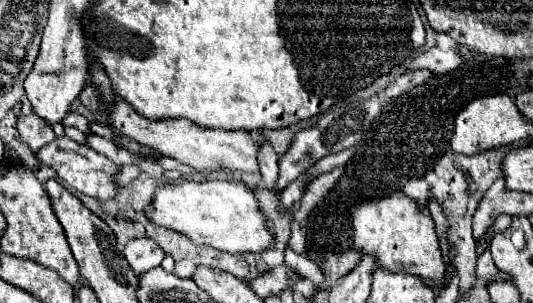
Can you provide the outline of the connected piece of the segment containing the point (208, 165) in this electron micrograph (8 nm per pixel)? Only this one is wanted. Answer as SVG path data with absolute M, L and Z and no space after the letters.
M116 98L114 108L110 112L110 122L116 126L122 134L132 138L138 144L144 144L148 148L154 148L156 152L174 158L180 164L192 166L198 172L206 172L206 176L218 176L222 170L228 170L230 174L236 172L248 172L248 174L260 174L258 168L258 152L262 144L268 142L268 138L258 132L248 130L210 130L210 128L196 128L196 124L188 124L188 120L144 120L130 104L124 104L124 100Z

